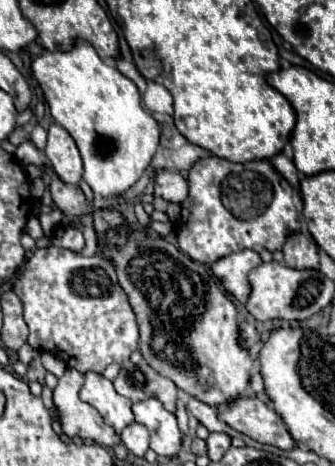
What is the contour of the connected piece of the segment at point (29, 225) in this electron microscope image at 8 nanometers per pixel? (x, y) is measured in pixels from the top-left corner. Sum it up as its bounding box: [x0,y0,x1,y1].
[24,216,44,240]

